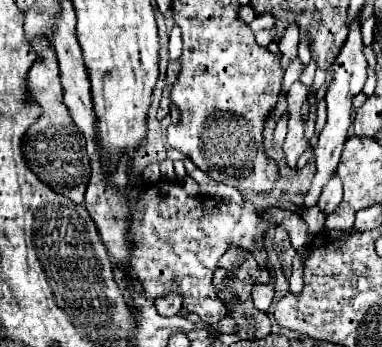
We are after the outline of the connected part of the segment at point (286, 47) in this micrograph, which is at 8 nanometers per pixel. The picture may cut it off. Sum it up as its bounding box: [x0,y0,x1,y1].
[276,22,298,70]

